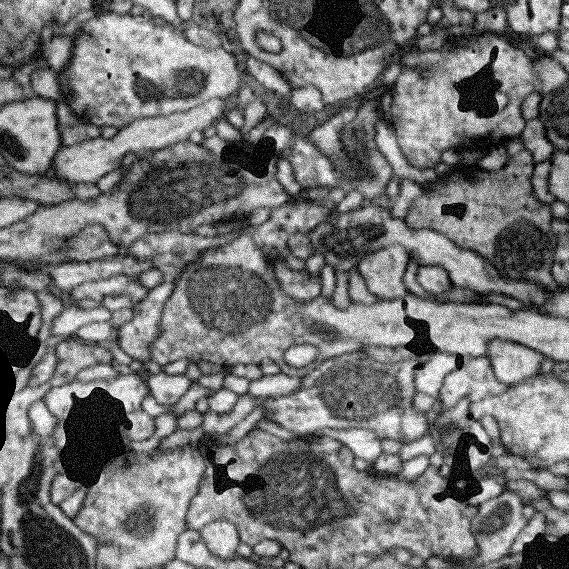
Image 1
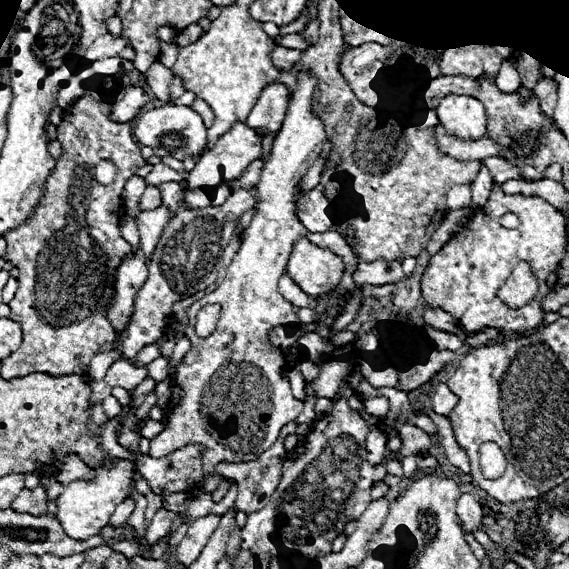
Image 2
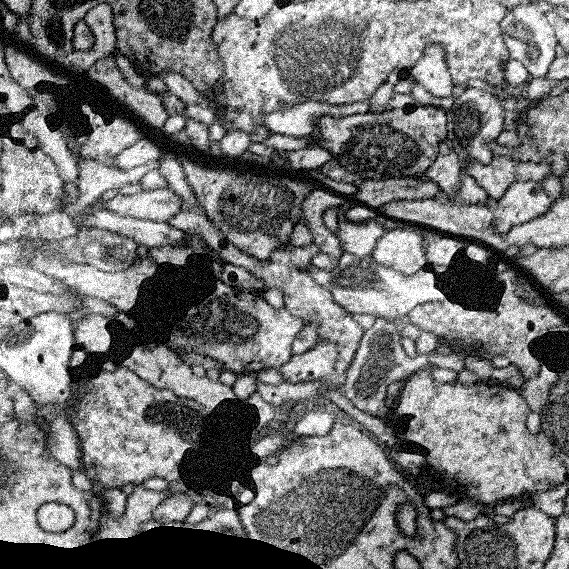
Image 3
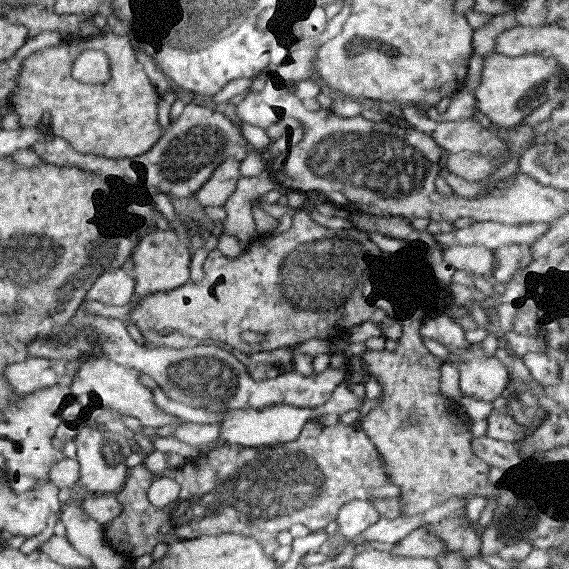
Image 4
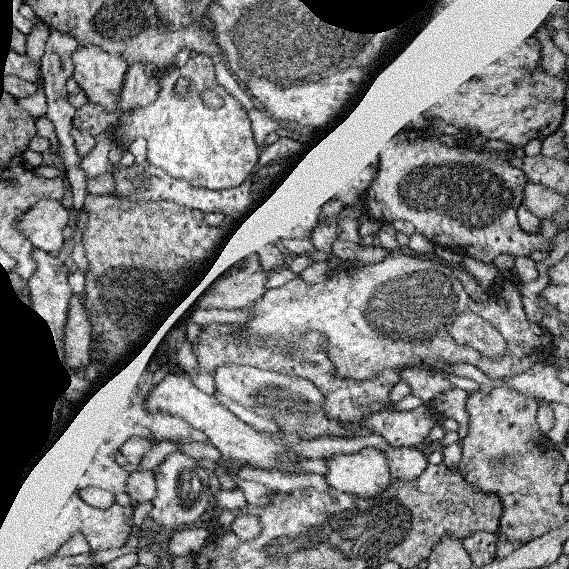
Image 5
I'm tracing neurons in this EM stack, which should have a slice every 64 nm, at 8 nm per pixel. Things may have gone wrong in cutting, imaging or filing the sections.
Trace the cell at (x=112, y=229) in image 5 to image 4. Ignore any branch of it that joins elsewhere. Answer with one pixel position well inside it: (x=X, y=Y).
(x=54, y=230)

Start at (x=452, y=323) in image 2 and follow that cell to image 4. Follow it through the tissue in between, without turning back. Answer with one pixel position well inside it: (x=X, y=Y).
(x=166, y=100)

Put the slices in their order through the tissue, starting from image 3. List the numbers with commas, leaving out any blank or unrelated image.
3, 1, 2, 4, 5

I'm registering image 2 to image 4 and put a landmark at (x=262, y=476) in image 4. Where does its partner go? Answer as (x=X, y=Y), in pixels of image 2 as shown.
(x=78, y=267)

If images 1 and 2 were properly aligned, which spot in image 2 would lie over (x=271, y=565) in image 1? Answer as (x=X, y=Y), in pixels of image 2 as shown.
(x=0, y=276)

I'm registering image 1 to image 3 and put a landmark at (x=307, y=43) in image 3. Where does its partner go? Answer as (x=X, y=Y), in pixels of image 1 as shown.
(x=281, y=496)

